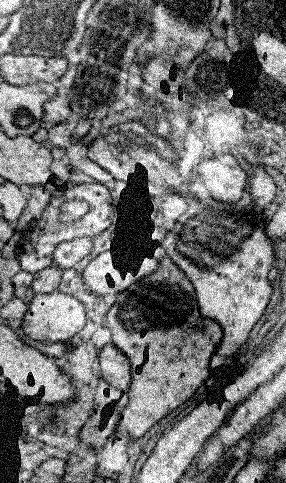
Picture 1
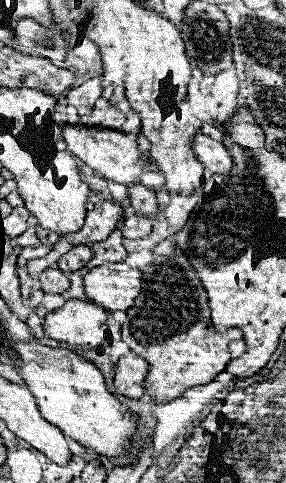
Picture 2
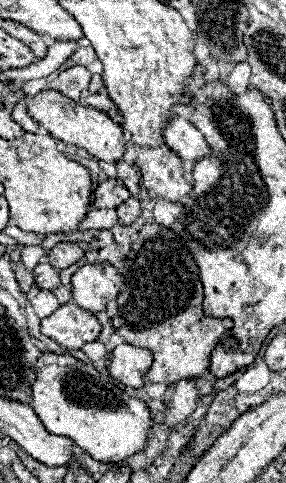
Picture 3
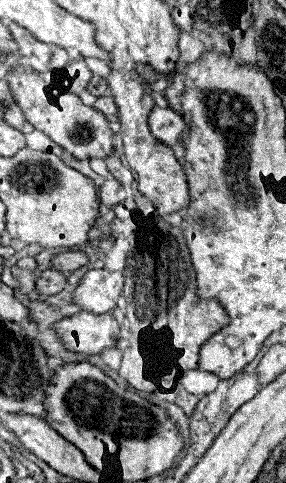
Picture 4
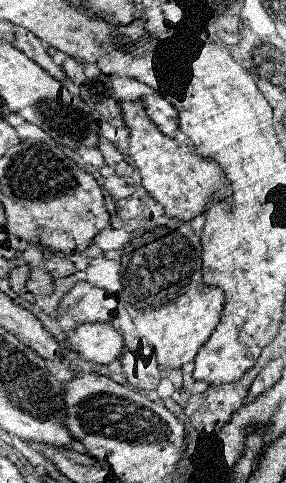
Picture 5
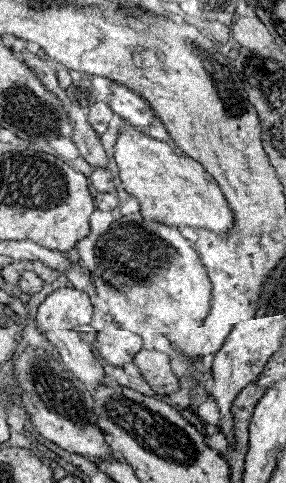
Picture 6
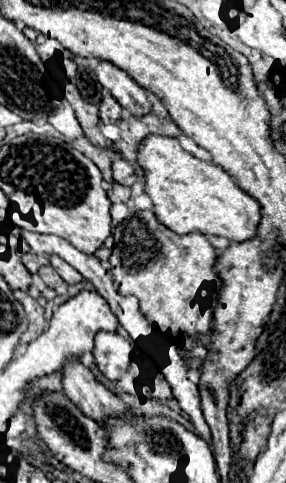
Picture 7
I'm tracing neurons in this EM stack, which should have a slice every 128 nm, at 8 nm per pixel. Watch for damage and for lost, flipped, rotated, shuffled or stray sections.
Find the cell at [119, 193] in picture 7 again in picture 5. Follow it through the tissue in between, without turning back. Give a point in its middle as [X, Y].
[129, 208]

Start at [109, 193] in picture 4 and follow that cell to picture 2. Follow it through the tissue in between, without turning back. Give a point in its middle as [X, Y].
[102, 219]

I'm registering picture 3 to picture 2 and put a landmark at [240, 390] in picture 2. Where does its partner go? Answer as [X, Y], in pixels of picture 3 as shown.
[226, 386]

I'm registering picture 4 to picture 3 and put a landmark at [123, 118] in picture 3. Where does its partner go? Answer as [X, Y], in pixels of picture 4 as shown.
[120, 121]

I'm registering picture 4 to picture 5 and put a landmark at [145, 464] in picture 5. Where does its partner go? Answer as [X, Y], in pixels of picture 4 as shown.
[150, 470]

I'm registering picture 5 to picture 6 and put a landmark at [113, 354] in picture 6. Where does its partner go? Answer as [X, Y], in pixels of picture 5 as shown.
[105, 361]

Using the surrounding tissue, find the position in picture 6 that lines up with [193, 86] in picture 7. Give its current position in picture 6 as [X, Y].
[182, 89]

